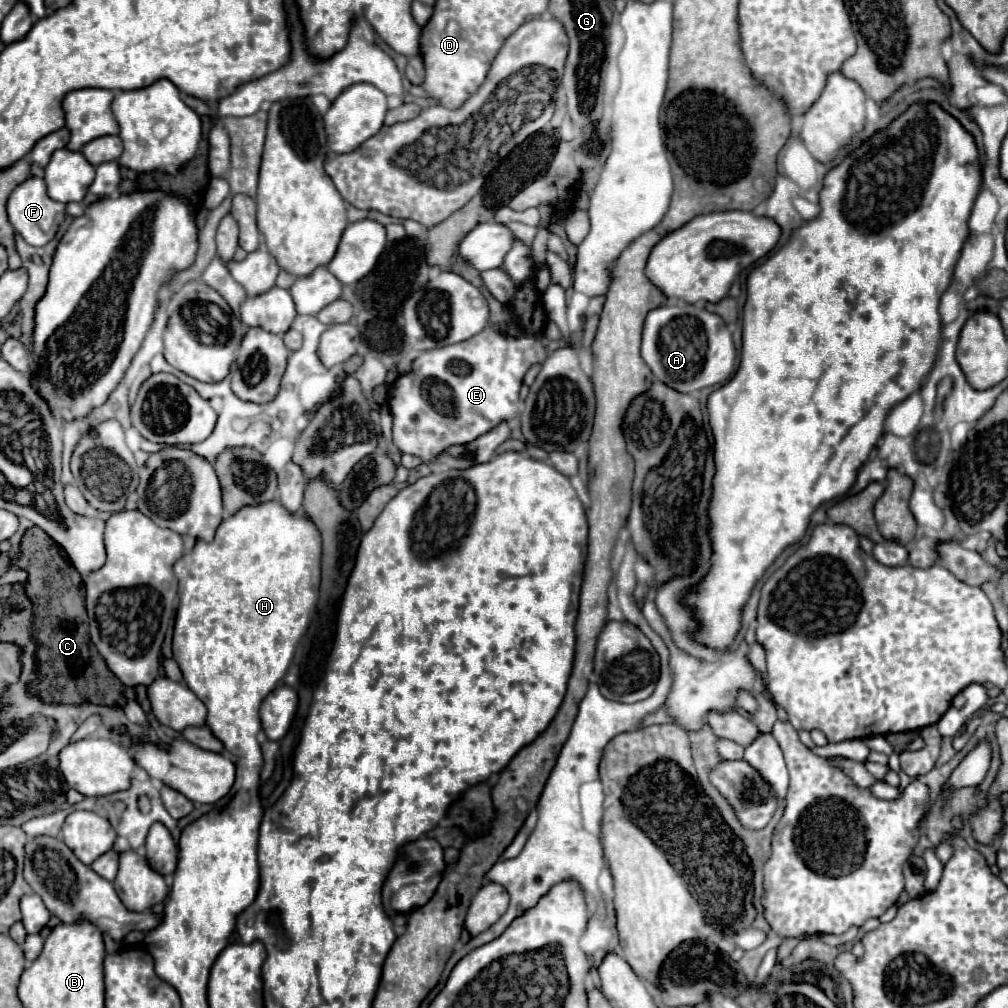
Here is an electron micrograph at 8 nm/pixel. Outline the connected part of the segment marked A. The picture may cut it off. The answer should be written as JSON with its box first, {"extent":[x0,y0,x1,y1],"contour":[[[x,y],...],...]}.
{"extent":[642,303,736,393],"contour":[[[670,303],[648,313],[642,331],[642,359],[664,385],[680,393],[692,393],[726,383],[734,371],[736,349],[720,315],[688,303]]]}

